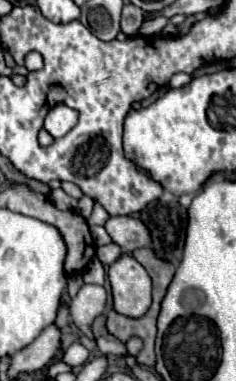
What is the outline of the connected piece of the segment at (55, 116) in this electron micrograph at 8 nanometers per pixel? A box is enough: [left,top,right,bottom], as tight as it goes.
[44,103,78,137]

